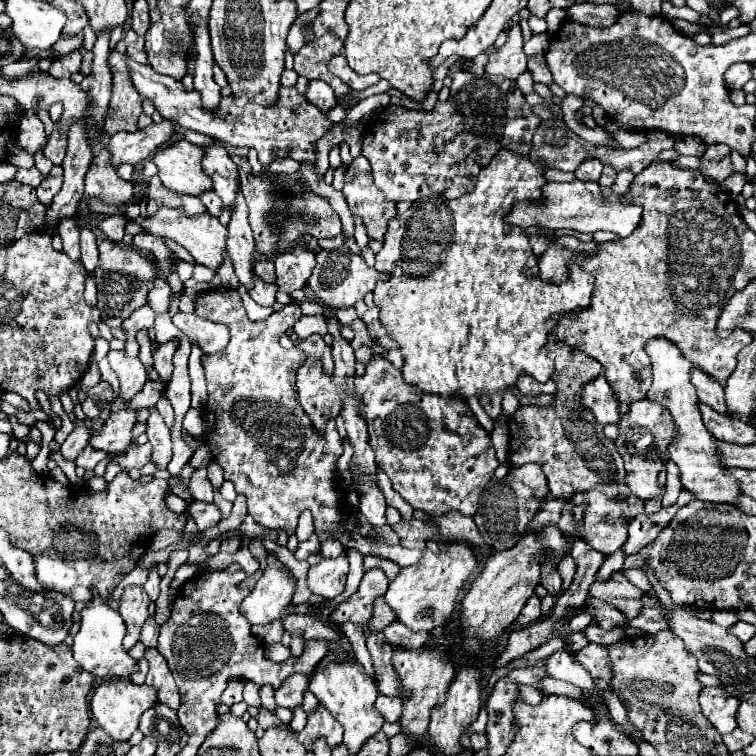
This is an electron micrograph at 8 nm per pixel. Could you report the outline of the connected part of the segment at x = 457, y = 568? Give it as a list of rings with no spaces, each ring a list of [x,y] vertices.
[[[452,542],[450,546],[442,548],[440,554],[424,550],[420,562],[402,568],[400,574],[390,582],[384,600],[396,614],[398,622],[406,624],[410,630],[430,632],[434,626],[440,626],[450,618],[456,596],[464,586],[464,582],[468,580],[468,576],[474,572],[474,568],[476,568],[476,556],[466,542]]]

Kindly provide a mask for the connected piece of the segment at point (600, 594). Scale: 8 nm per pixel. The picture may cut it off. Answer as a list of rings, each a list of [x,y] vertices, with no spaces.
[[[620,570],[610,574],[610,578],[606,578],[606,580],[594,580],[590,584],[592,598],[598,598],[602,602],[616,606],[626,618],[634,618],[636,614],[640,614],[640,610],[642,610],[640,594],[642,594],[642,590],[636,588],[634,584],[630,584]]]

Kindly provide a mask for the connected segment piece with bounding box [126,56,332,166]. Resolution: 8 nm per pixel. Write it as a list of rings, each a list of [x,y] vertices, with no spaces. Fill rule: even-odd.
[[[126,56],[126,64],[130,70],[130,78],[134,88],[144,96],[150,98],[156,106],[156,110],[166,118],[170,116],[172,122],[180,122],[180,126],[198,130],[202,134],[208,134],[216,140],[222,140],[232,146],[248,146],[258,150],[258,160],[268,166],[274,158],[284,158],[290,156],[298,162],[308,162],[316,158],[312,150],[312,142],[332,126],[328,118],[316,110],[306,98],[294,88],[294,86],[280,86],[278,100],[266,106],[260,106],[256,102],[248,102],[244,108],[236,104],[234,96],[224,96],[218,106],[218,114],[214,116],[212,112],[203,111],[201,97],[196,90],[186,90],[180,80],[168,78],[164,74],[158,74],[152,70],[152,66],[132,62],[132,58]]]

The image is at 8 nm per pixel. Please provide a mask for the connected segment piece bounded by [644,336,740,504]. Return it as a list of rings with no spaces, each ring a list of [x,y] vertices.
[[[662,336],[650,338],[644,350],[648,352],[652,360],[652,376],[654,376],[652,388],[648,390],[648,400],[658,402],[666,412],[670,412],[676,424],[676,432],[668,446],[668,454],[670,454],[670,460],[674,460],[680,468],[682,486],[692,490],[696,498],[702,502],[732,504],[738,498],[740,488],[738,488],[736,478],[730,478],[722,472],[720,458],[716,456],[716,450],[714,450],[714,438],[712,434],[708,434],[708,430],[702,424],[702,418],[696,406],[698,396],[696,396],[694,386],[690,384],[690,368],[692,368],[690,360],[684,358],[684,354],[674,342]]]

